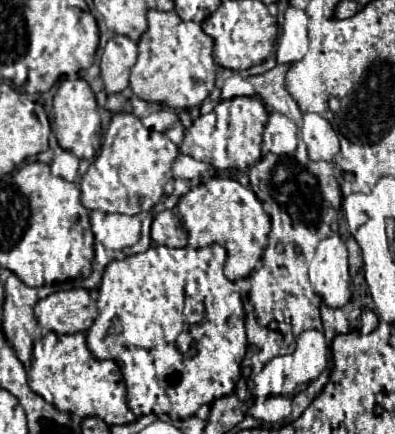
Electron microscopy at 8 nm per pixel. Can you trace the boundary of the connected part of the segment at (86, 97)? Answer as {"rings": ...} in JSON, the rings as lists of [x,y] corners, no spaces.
{"rings":[[[67,78],[59,84],[55,100],[53,100],[53,122],[51,128],[59,140],[59,146],[63,150],[73,152],[77,158],[85,158],[85,160],[93,160],[95,158],[95,148],[93,148],[93,138],[99,134],[101,130],[101,122],[99,122],[99,112],[97,112],[97,102],[95,102],[95,94],[89,88],[89,84],[83,78]]]}

